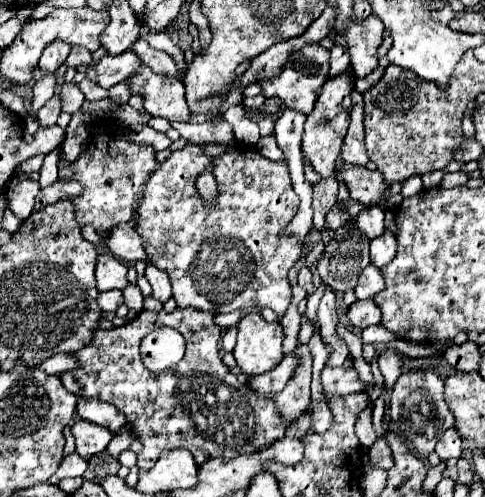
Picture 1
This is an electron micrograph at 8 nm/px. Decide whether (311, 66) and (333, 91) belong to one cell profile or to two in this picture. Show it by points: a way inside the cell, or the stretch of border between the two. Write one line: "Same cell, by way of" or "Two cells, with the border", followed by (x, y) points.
Two cells, with the border (307, 115), (310, 112), (312, 112), (312, 110), (315, 108), (316, 102), (318, 101), (318, 98), (321, 94), (321, 89), (329, 79)

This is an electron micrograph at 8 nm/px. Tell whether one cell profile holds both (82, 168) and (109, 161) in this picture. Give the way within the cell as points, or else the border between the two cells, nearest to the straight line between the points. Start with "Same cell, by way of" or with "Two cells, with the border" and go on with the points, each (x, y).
Same cell, by way of (83, 170)

